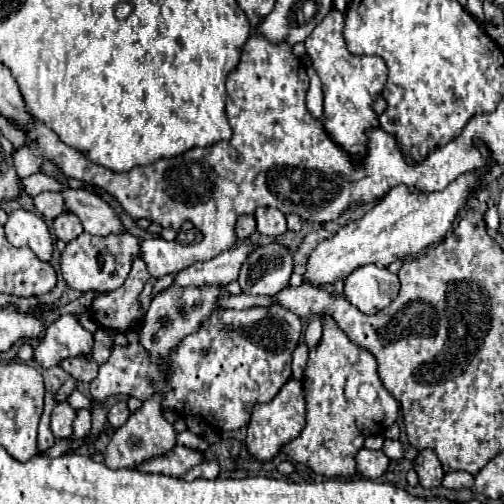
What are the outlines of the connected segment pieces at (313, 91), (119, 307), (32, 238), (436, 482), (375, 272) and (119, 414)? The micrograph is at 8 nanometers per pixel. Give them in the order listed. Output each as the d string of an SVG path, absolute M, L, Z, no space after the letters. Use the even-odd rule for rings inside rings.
M308 69L308 77L310 77L310 89L308 89L308 97L306 97L306 103L308 103L308 111L320 119L324 115L324 91L322 91L322 83L316 75L314 69Z
M140 255L134 257L132 261L132 271L128 279L124 281L122 287L110 293L100 293L92 305L92 319L100 329L106 331L118 331L118 333L128 333L132 329L138 329L142 321L142 311L138 297L150 279L150 273L146 269L146 263Z
M26 209L12 211L8 215L4 229L6 229L6 239L14 247L28 247L36 253L40 261L50 261L52 237L40 215Z
M422 449L418 453L418 457L414 461L414 471L418 473L420 485L424 489L436 489L442 485L444 471L442 471L442 465L432 449Z
M374 263L358 267L344 281L344 297L368 315L374 315L380 309L388 307L398 297L398 291L398 275Z
M118 401L118 403L110 409L110 413L108 413L108 423L110 423L114 429L118 429L118 427L122 427L122 425L126 423L128 417L130 417L130 409L128 409L126 401Z

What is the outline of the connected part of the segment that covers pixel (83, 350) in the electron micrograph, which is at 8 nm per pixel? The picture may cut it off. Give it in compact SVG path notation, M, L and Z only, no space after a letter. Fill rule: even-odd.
M62 315L48 327L46 339L42 339L34 349L34 361L48 369L66 357L90 355L92 343L92 333L86 331L76 317Z

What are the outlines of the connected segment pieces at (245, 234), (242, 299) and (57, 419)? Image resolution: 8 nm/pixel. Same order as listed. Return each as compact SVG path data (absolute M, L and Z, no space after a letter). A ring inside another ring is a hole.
M240 215L238 221L236 221L236 237L238 237L238 241L248 239L254 231L256 231L254 217L252 215Z
M242 293L242 295L230 295L230 297L222 299L220 305L222 305L222 307L228 307L228 309L270 307L270 305L274 305L274 297L260 297L260 295L248 295L248 293Z
M68 401L56 403L52 413L52 433L54 437L72 437L72 423L76 419L76 409Z

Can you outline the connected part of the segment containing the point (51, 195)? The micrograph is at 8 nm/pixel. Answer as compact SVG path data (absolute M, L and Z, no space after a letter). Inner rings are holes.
M46 191L34 197L34 205L36 205L36 211L42 213L46 219L56 219L64 211L64 197L62 193Z

